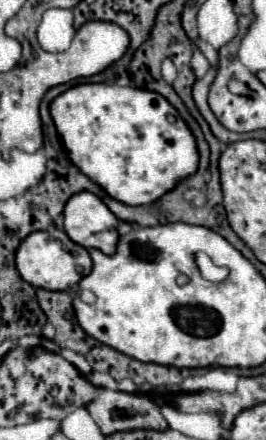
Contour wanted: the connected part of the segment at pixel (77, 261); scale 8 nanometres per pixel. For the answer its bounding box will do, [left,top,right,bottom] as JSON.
[16,229,92,291]

